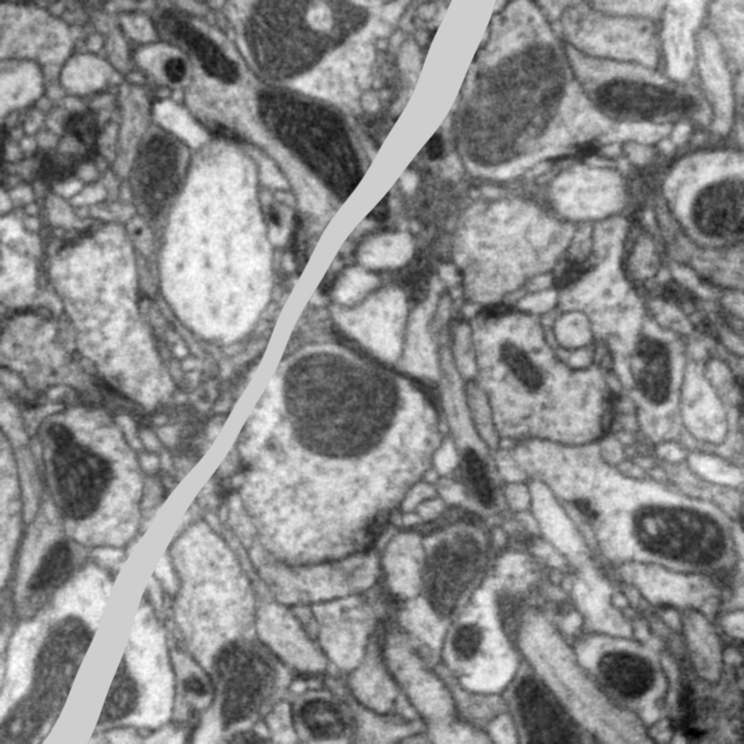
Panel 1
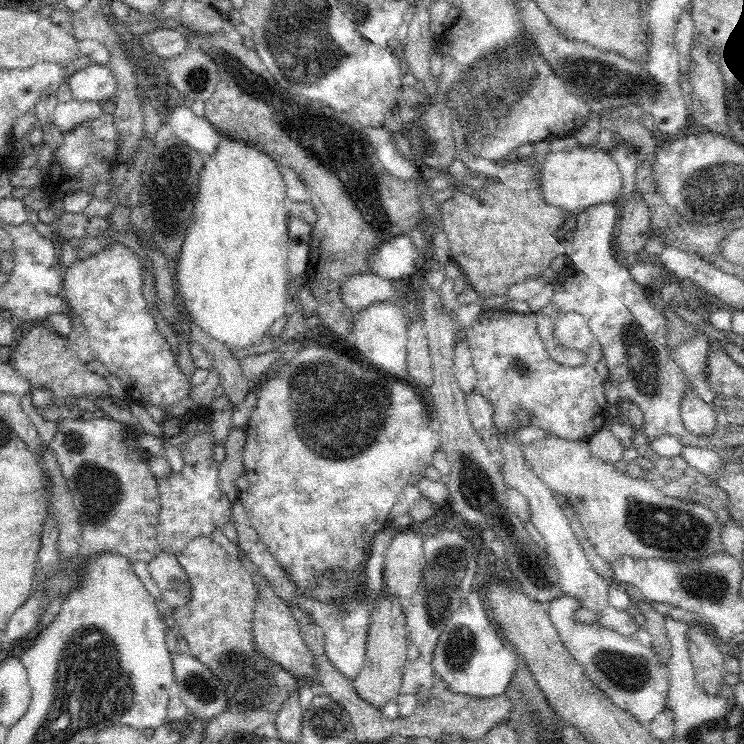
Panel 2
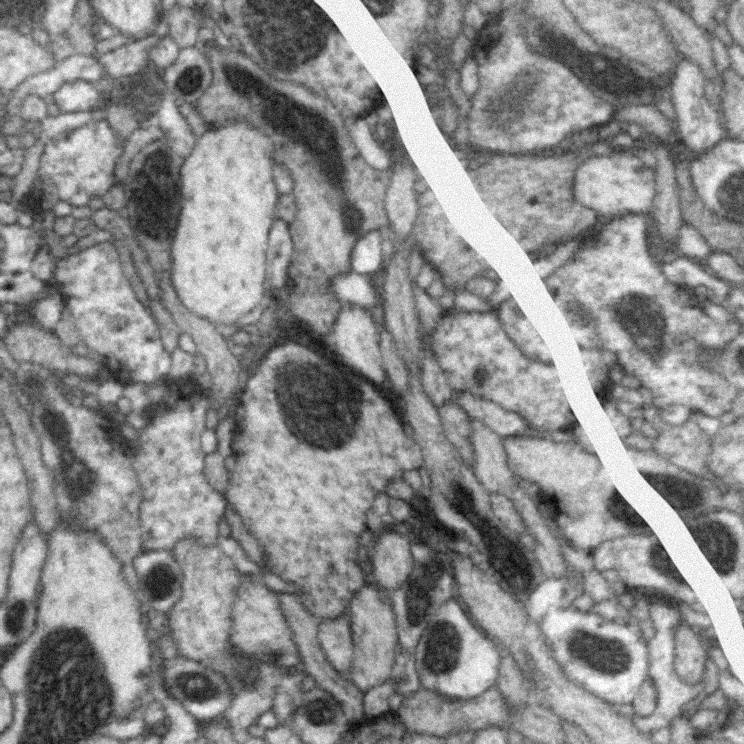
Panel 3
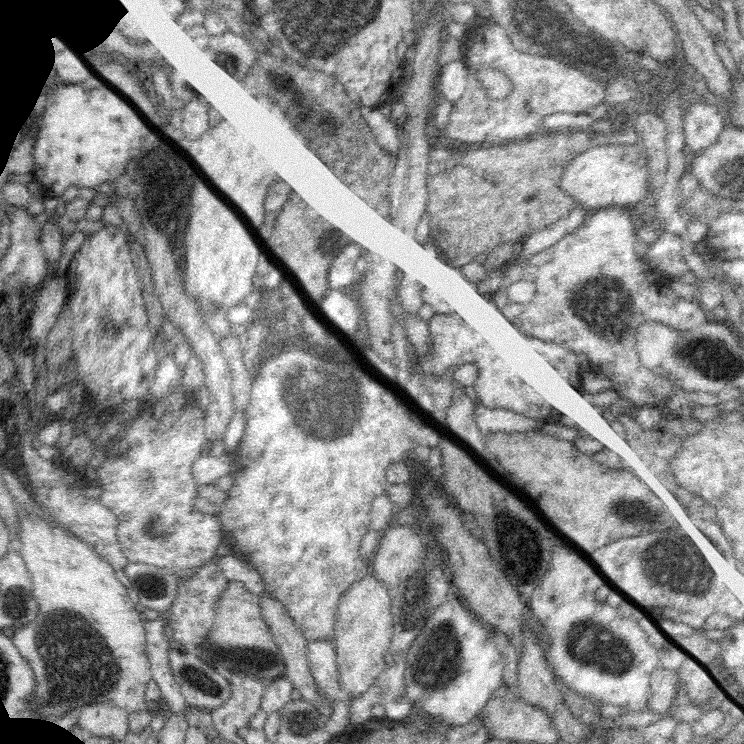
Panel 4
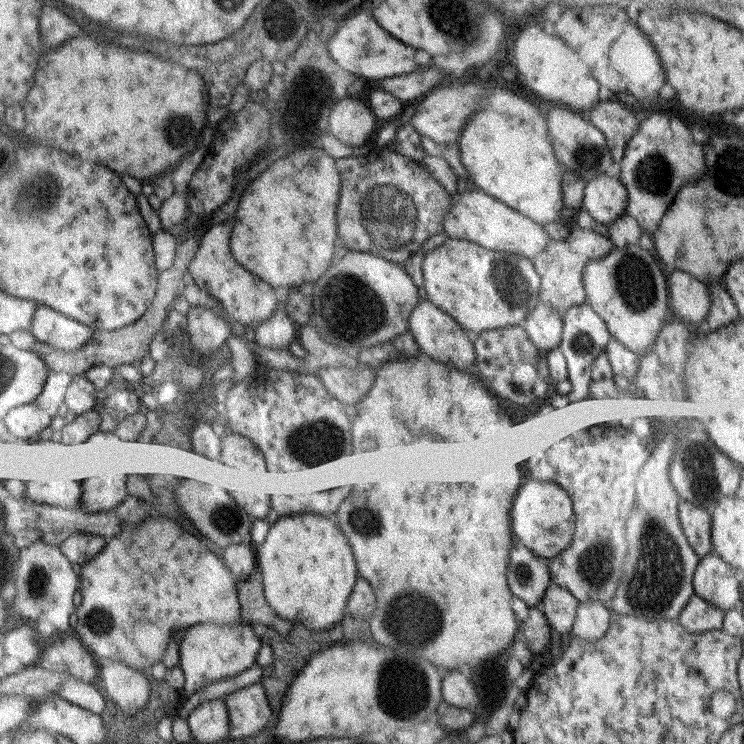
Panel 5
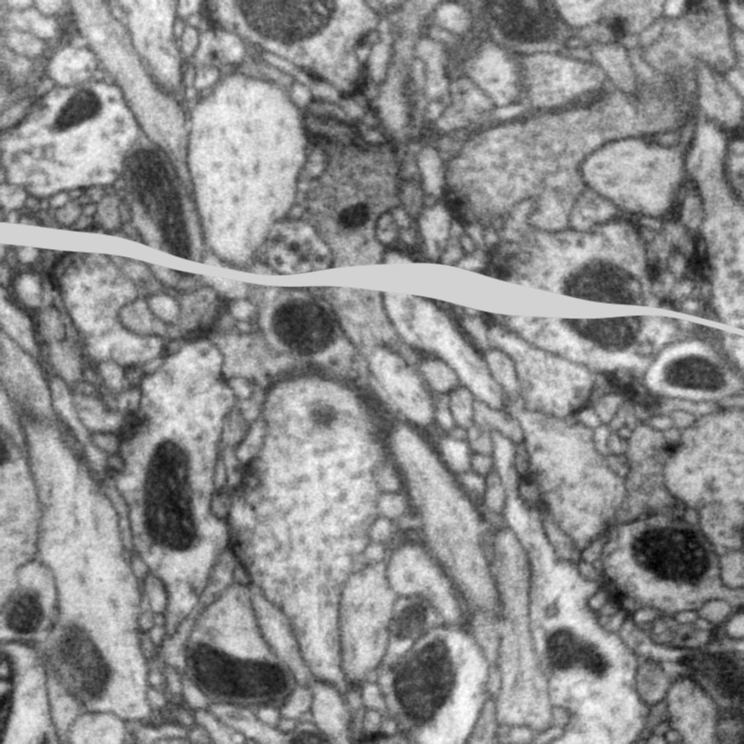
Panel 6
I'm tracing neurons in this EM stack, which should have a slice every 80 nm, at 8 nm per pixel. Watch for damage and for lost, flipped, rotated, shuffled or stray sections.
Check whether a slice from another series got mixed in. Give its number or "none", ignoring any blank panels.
5

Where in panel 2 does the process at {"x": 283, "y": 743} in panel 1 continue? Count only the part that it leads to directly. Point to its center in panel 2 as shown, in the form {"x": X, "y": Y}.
{"x": 289, "y": 722}

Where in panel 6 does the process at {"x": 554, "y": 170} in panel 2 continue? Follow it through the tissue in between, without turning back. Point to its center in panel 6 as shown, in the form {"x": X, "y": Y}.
{"x": 637, "y": 176}

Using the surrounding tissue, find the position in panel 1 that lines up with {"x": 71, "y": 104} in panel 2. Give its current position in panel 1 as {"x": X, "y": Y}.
{"x": 57, "y": 93}

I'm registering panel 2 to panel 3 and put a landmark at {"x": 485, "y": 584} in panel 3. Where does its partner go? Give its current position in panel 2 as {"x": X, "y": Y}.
{"x": 503, "y": 582}

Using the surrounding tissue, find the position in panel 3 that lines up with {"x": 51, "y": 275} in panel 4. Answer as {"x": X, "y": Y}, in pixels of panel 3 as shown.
{"x": 43, "y": 283}

